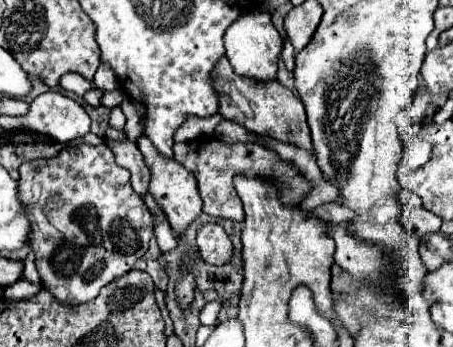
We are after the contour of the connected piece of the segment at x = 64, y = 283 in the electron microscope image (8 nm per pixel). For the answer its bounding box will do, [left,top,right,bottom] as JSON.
[18,143,154,305]

